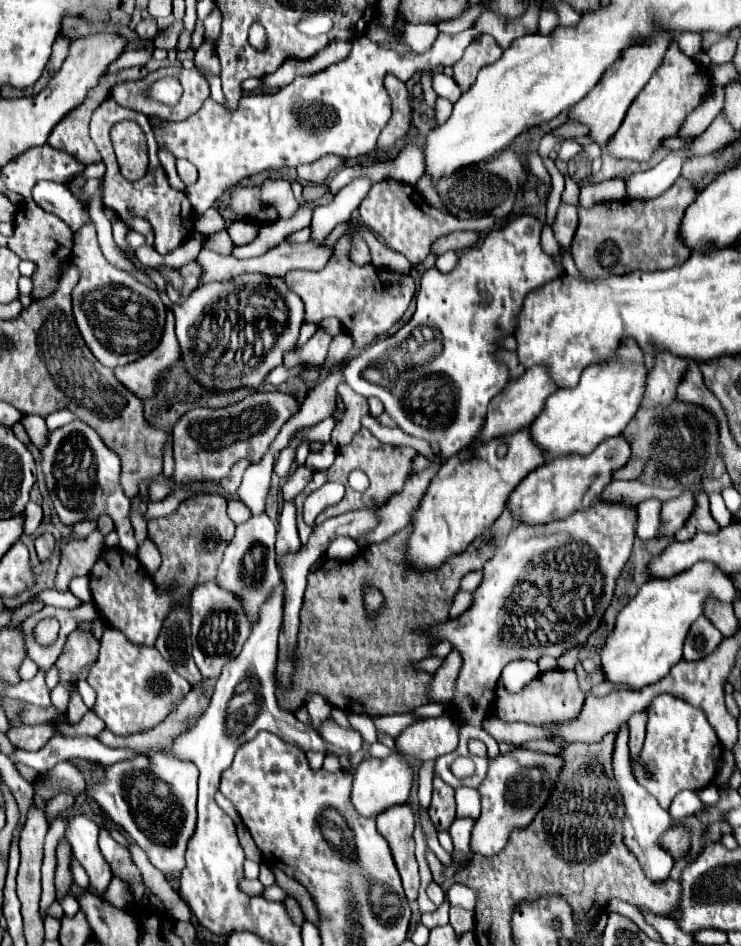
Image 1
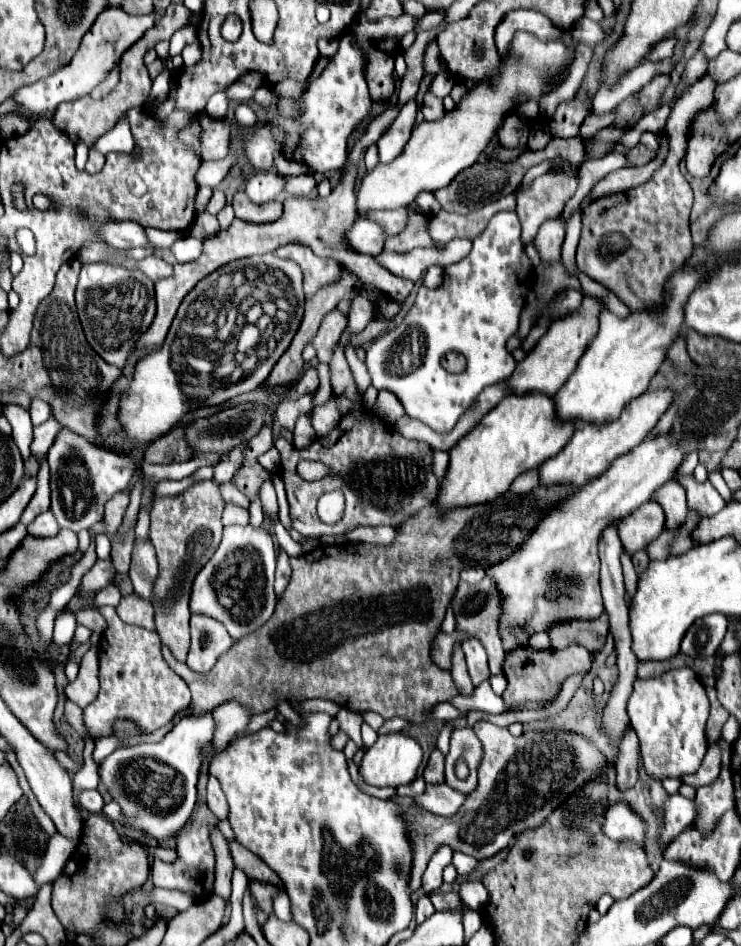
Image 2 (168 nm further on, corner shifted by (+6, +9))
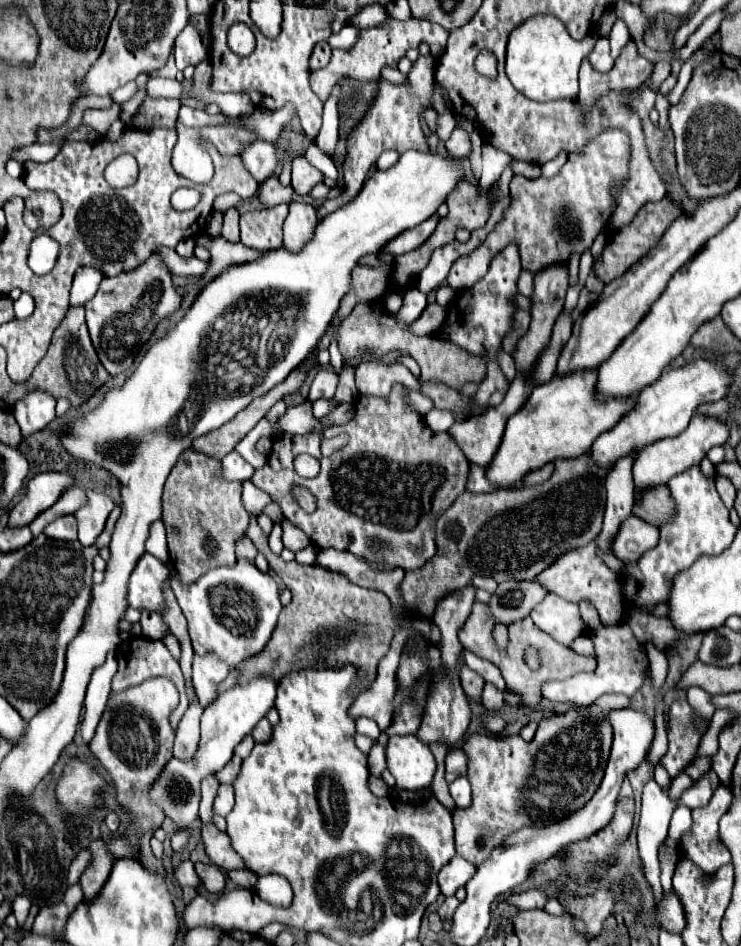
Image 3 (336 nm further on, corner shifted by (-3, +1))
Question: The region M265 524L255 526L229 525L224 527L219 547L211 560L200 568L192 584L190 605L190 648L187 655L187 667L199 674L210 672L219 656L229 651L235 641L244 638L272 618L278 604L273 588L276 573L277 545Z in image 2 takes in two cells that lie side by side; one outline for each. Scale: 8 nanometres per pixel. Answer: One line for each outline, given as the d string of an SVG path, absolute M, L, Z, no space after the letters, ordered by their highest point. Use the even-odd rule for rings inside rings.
M265 524L224 527L215 555L200 568L192 584L191 613L219 620L235 641L266 624L274 615L279 601L273 591L278 547L271 536Z
M192 613L190 616L190 648L187 667L199 674L210 672L219 656L229 651L235 639L219 620Z

